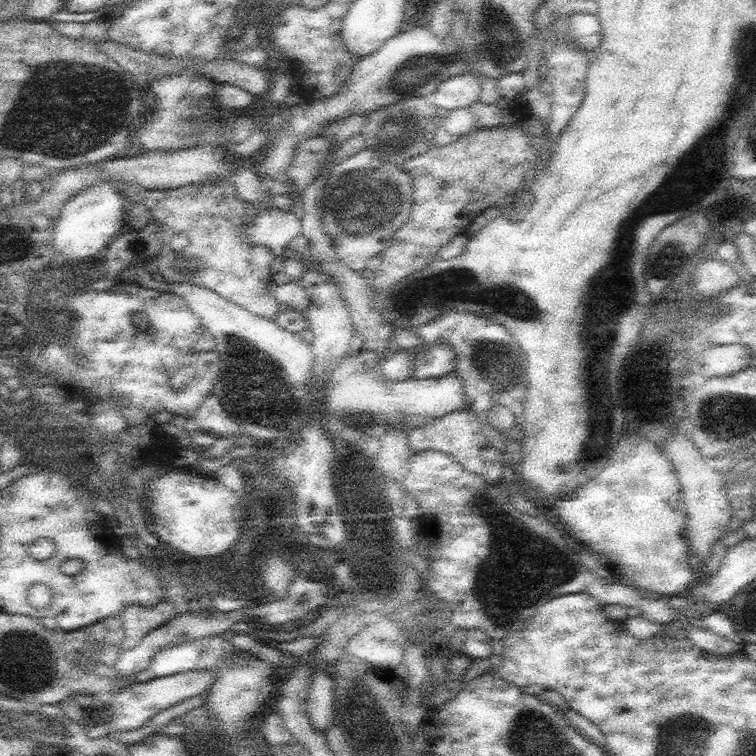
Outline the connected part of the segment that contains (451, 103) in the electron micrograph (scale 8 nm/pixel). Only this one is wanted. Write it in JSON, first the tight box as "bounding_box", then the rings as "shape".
{"bounding_box":[435,72,481,110],"shape":[[[465,72],[461,76],[447,78],[435,90],[435,104],[445,110],[469,108],[473,102],[479,102],[481,92],[481,74]]]}

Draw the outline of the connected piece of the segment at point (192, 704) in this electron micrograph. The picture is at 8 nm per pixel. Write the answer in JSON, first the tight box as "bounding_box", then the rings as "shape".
{"bounding_box":[109,694,205,744],"shape":[[[205,694],[187,698],[187,700],[183,700],[177,706],[161,710],[157,716],[153,716],[153,720],[145,722],[139,730],[133,730],[133,732],[115,732],[115,734],[109,734],[109,740],[121,742],[121,744],[137,744],[137,742],[141,742],[143,738],[147,738],[151,734],[161,734],[161,730],[167,726],[169,720],[181,718],[185,712],[191,712],[193,708],[199,708],[203,702],[205,702]]]}

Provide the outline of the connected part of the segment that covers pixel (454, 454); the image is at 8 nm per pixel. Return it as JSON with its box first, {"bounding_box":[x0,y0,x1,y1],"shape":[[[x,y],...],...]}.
{"bounding_box":[409,406,509,484],"shape":[[[465,406],[463,410],[457,410],[453,414],[445,414],[443,418],[433,420],[429,426],[417,426],[409,432],[409,450],[413,454],[421,454],[425,450],[437,450],[449,454],[465,472],[479,474],[485,482],[495,484],[497,480],[503,480],[505,470],[509,468],[509,462],[485,440],[483,424],[477,418],[477,414],[471,410],[471,406]]]}

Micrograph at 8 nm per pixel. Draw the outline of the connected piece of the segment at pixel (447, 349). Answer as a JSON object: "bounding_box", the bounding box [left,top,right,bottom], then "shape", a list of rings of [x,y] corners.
{"bounding_box":[411,344,457,380],"shape":[[[421,344],[415,354],[415,368],[411,380],[443,378],[455,372],[457,352],[449,344]]]}

